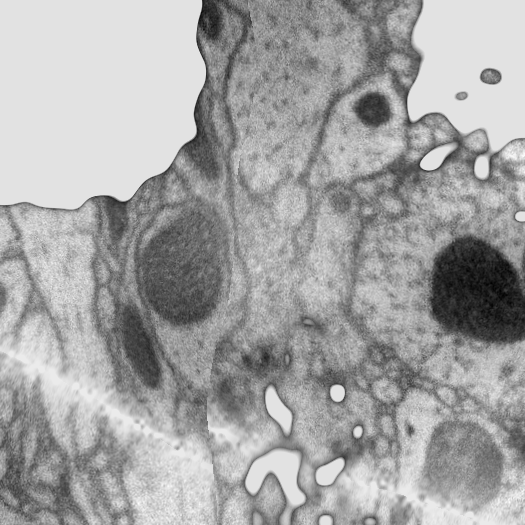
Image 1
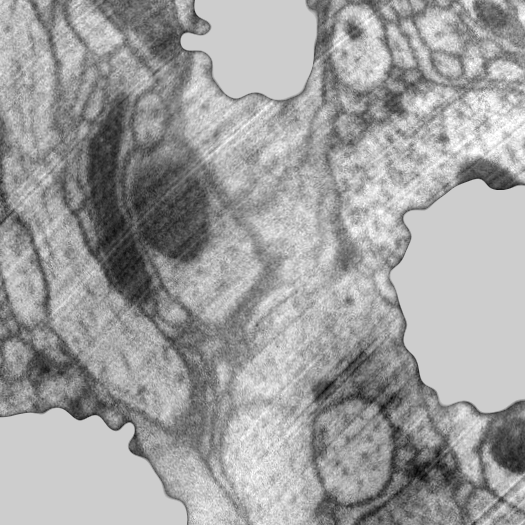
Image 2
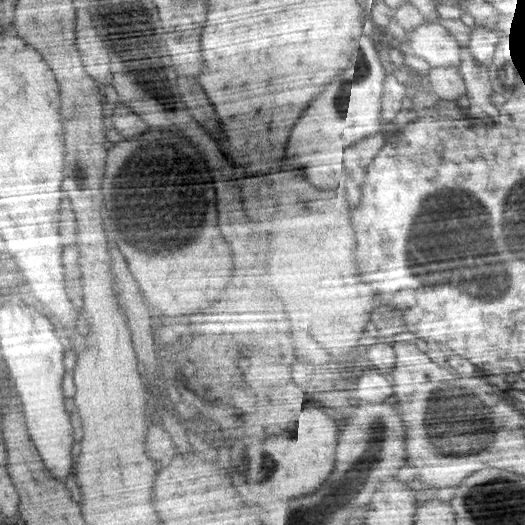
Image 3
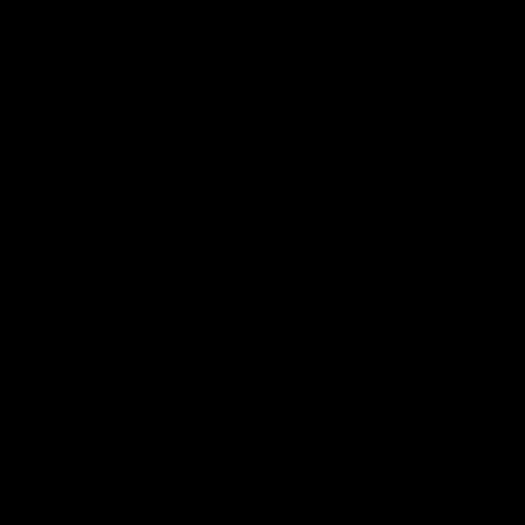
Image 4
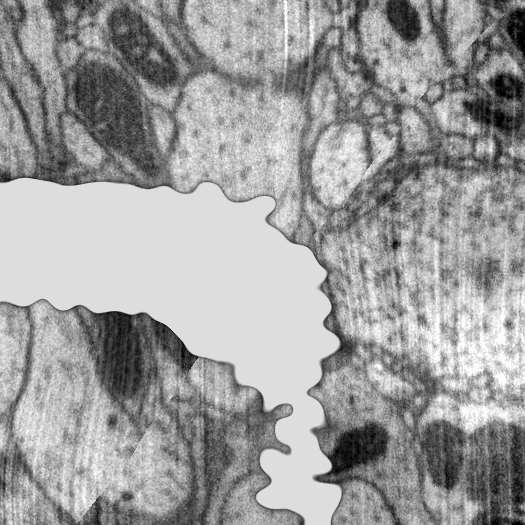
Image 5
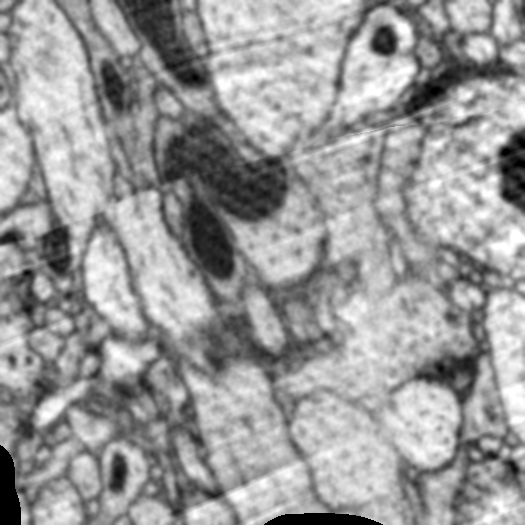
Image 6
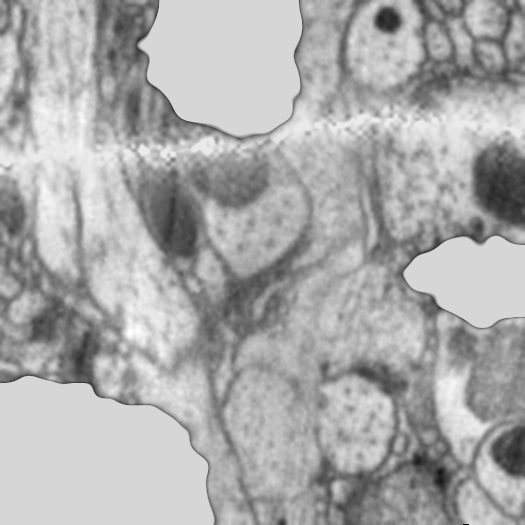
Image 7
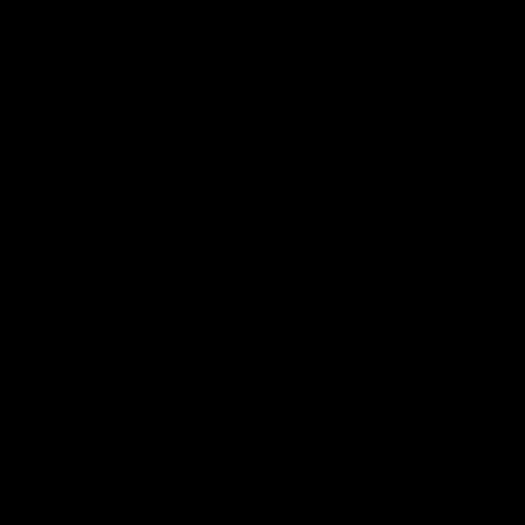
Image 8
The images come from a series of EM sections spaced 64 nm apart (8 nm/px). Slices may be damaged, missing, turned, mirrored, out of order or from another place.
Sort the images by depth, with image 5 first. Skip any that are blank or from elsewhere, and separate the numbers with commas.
5, 2, 7, 6, 1, 3

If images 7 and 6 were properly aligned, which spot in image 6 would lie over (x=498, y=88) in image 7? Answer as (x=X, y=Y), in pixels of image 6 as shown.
(x=493, y=81)

